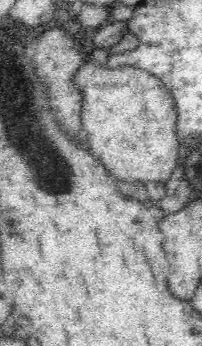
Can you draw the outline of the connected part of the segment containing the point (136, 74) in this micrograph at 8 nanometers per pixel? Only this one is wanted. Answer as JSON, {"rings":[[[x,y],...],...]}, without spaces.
{"rings":[[[89,59],[73,75],[74,83],[84,98],[81,107],[81,123],[87,133],[87,143],[102,161],[107,172],[116,180],[134,182],[165,182],[171,177],[173,169],[179,164],[179,140],[177,140],[177,108],[167,87],[157,77],[135,67],[110,69]]]}

